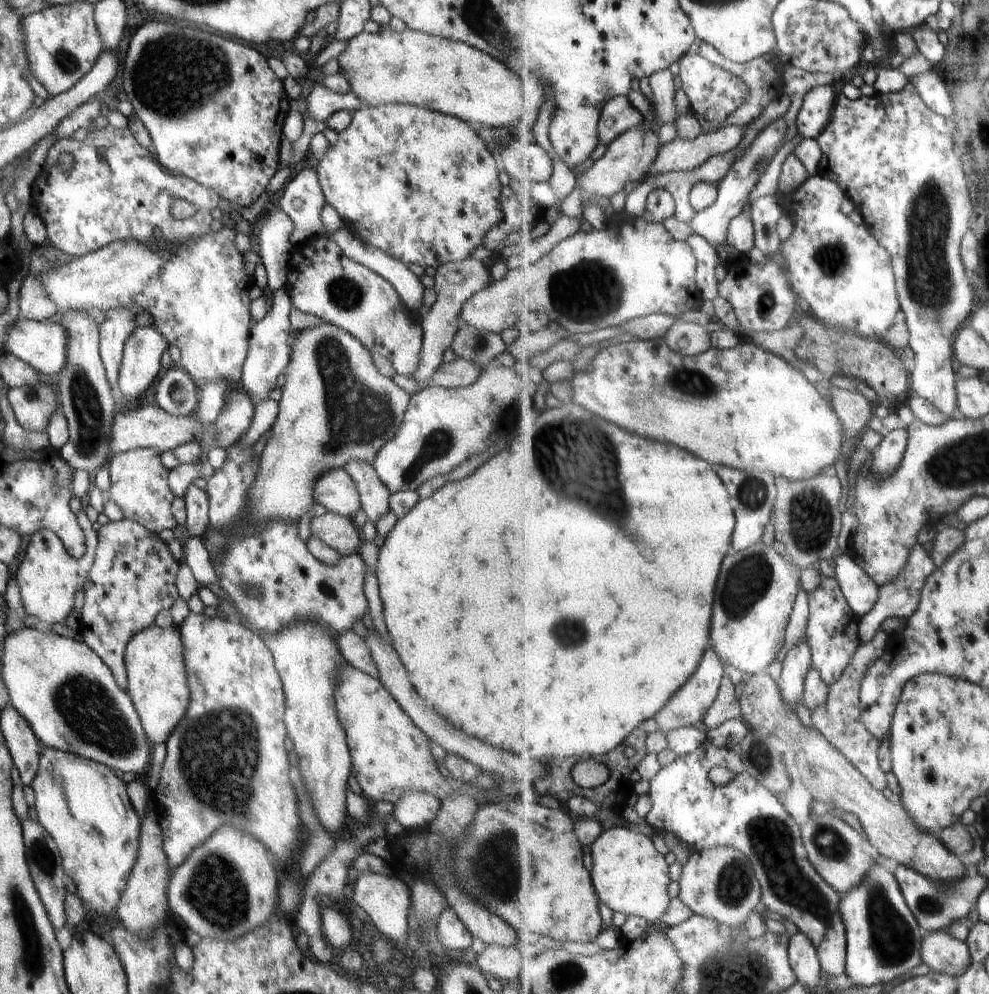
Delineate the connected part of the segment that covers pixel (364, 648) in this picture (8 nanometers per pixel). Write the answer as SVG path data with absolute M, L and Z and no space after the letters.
M352 630L339 633L337 646L342 658L353 668L378 679L378 666L374 663L365 638L354 634Z

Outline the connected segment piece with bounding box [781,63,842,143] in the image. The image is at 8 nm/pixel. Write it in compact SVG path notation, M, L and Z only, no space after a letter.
M788 63L784 65L783 78L784 87L781 92L787 93L791 101L788 111L782 117L783 120L788 122L788 128L790 128L788 136L784 140L787 143L799 133L799 115L802 113L806 96L814 88L820 86L839 85L842 79L836 72L812 73Z

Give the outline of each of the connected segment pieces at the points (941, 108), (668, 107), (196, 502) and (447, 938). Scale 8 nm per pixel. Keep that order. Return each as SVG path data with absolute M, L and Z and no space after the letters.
M927 71L911 76L911 83L917 86L922 99L937 113L946 117L955 118L955 106L952 94L944 82L944 78L934 72Z
M668 68L652 76L651 86L661 122L664 125L672 124L678 114L678 108L676 108L676 90L678 88L676 88L672 70Z
M191 484L183 498L188 513L185 527L190 536L201 538L209 528L209 497L205 491Z
M449 906L442 911L435 930L437 931L437 940L444 949L458 950L458 952L473 949L474 938Z

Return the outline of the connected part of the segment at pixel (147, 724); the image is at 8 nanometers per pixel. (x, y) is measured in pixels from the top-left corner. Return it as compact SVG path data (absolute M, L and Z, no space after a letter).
M150 626L136 634L123 657L127 671L128 694L140 718L147 740L152 745L166 743L174 728L186 716L191 691L185 666L185 647L178 627Z

